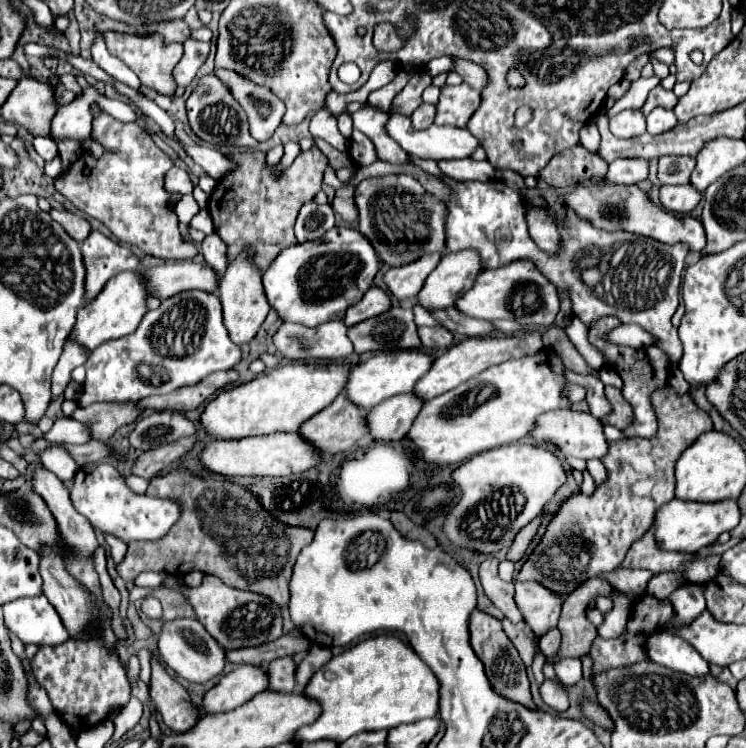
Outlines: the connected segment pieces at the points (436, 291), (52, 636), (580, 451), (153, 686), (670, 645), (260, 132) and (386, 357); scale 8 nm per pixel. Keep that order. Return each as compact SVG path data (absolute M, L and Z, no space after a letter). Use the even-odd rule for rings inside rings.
M463 250L457 254L447 252L439 266L427 276L423 288L417 294L417 304L429 312L453 306L461 294L471 288L479 274L479 256L475 250Z
M45 594L35 598L19 598L3 604L5 624L25 644L55 646L69 638L59 614L47 602Z
M553 410L547 414L539 416L539 422L535 424L535 430L531 430L531 438L537 446L555 446L561 454L565 456L575 456L575 458L603 458L607 452L607 440L603 436L603 424L593 418L589 412L581 410Z
M151 656L149 696L151 696L157 712L161 712L163 722L171 730L175 728L177 732L185 732L199 718L197 708L191 706L185 688L173 676L167 674L165 664L159 660L159 656Z
M659 630L649 638L647 654L653 662L659 662L661 666L667 666L675 672L683 672L697 678L711 674L709 664L695 650L691 650L685 640L665 630Z
M215 68L215 76L225 82L225 86L231 90L231 96L243 106L249 118L251 134L257 136L259 142L265 142L269 136L273 136L285 114L283 100L267 90L267 86L255 86L255 82L243 78L241 74L231 74L231 70Z
M421 350L378 351L369 360L359 362L349 370L349 380L347 380L347 386L345 386L345 394L351 402L355 402L361 408L377 406L385 398L391 398L395 394L411 392L415 382L429 370L431 362L433 362L433 356L425 354Z

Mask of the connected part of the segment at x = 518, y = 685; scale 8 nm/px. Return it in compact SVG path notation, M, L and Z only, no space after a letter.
M475 610L471 614L471 622L469 622L469 632L471 632L471 648L477 654L477 658L483 662L485 666L485 674L489 678L491 688L501 694L503 698L511 700L511 702L519 702L523 706L527 706L529 710L537 710L533 698L531 698L531 690L529 690L529 678L523 666L523 660L519 658L515 646L511 646L511 640L507 638L501 622L489 614L483 614L479 610Z

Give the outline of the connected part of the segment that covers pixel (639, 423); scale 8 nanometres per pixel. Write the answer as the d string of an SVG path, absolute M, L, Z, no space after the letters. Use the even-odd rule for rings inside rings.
M609 316L609 318L603 318L599 322L595 322L591 328L589 328L589 340L593 346L597 346L605 358L607 358L607 364L617 370L617 374L625 380L623 382L623 396L627 398L627 402L633 406L633 422L631 426L623 428L623 434L625 436L643 436L643 438L651 438L655 432L657 432L657 418L655 418L655 412L651 408L651 392L657 390L659 386L665 386L667 384L667 356L655 348L655 346L649 346L645 350L635 350L635 348L627 348L627 346L613 346L609 342L603 340L603 334L609 332L611 328L619 326L619 320Z

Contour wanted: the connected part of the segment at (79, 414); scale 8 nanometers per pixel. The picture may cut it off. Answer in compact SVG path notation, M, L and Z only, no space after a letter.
M97 402L87 408L77 408L73 418L83 422L91 430L91 440L107 442L117 428L123 424L131 424L141 410L135 404L109 404Z

